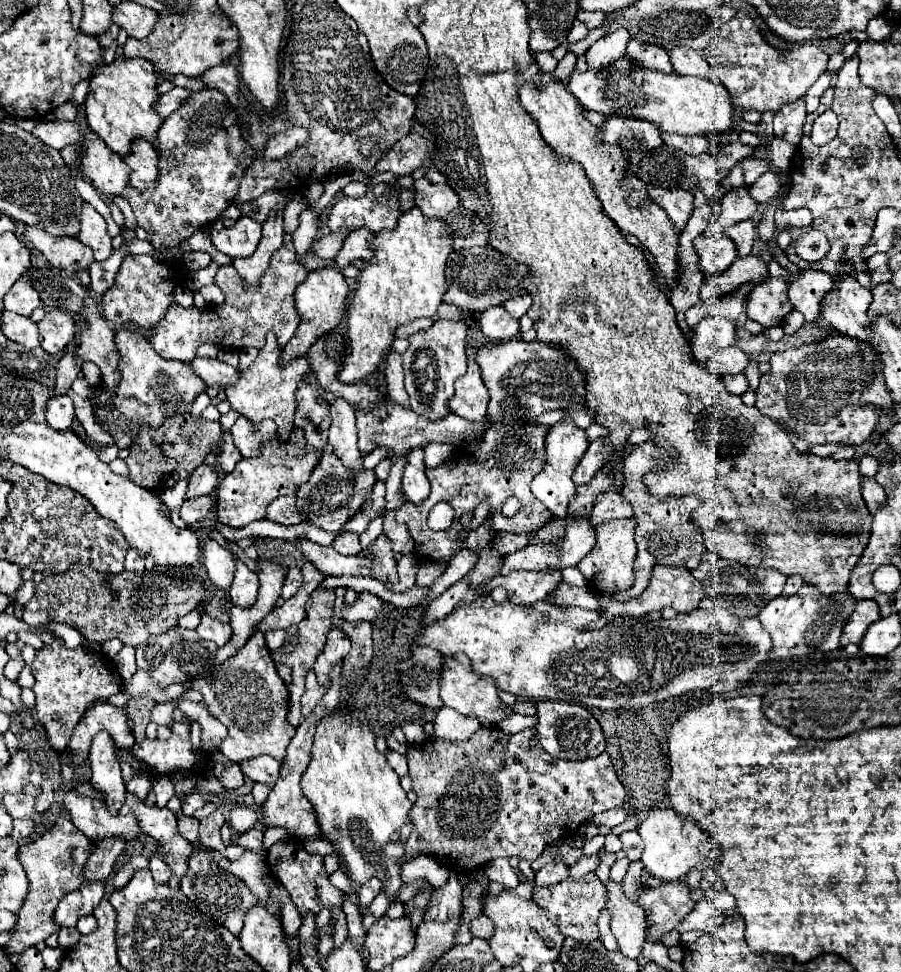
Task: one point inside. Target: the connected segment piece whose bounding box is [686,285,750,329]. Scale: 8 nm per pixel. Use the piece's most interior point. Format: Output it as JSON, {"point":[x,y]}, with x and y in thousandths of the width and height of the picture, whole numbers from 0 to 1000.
{"point":[809,316]}

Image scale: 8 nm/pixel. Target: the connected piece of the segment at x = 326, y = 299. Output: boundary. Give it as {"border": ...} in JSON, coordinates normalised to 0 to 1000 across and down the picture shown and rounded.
{"border":[[[362,275],[362,279],[344,279],[340,289],[329,297],[329,318],[333,324],[333,334],[326,343],[326,347],[315,355],[313,359],[313,373],[320,373],[322,369],[329,369],[333,365],[340,365],[342,359],[357,347],[362,341],[368,341],[382,326],[384,322],[384,312],[386,312],[388,295],[380,281],[373,275]]]}

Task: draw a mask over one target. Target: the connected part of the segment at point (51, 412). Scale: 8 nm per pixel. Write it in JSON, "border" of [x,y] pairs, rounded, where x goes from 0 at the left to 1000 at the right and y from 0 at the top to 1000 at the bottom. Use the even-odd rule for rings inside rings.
{"border":[[[60,406],[53,410],[51,433],[55,435],[55,439],[60,439],[64,443],[78,441],[80,431],[82,431],[82,417],[75,406]]]}

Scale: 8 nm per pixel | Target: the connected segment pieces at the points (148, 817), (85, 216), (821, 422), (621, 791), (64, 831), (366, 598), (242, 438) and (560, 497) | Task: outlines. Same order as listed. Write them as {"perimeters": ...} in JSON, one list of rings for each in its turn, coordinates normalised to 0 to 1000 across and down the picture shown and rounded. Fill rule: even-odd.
{"perimeters":[[[[142,816],[142,822],[133,838],[149,838],[155,853],[180,869],[182,886],[191,894],[191,902],[186,910],[198,915],[200,904],[209,896],[209,884],[213,880],[213,869],[206,863],[202,863],[202,859],[198,857],[195,841],[191,838],[191,834],[184,830],[175,832],[173,828],[162,828],[151,818]]],[[[93,209],[87,246],[104,258],[107,269],[118,269],[122,264],[122,260],[124,260],[124,246],[122,246],[122,242],[118,238],[118,227],[98,209]]],[[[928,341],[915,351],[855,365],[857,382],[844,388],[839,419],[859,433],[875,437],[877,450],[886,462],[895,464],[901,458],[917,456],[954,458],[968,448],[977,427],[968,419],[957,419],[952,410],[952,402],[957,402],[957,382],[952,382],[952,373],[943,367],[948,357],[966,357],[966,353]],[[937,357],[943,357],[941,363]]],[[[533,748],[517,762],[477,760],[468,766],[451,764],[451,781],[464,824],[455,834],[459,853],[448,867],[446,888],[462,880],[482,880],[502,896],[526,896],[533,894],[531,890],[542,890],[550,882],[593,886],[615,865],[642,853],[644,847],[661,836],[693,828],[695,822],[695,812],[686,801],[675,775],[648,783],[615,781],[597,769],[593,750],[582,750],[579,754],[564,758],[553,748]]],[[[75,838],[64,841],[62,849],[53,857],[49,857],[44,861],[44,865],[36,865],[36,867],[22,871],[20,884],[31,900],[33,915],[31,915],[24,935],[18,941],[18,952],[13,956],[13,964],[4,972],[7,983],[24,980],[31,974],[38,974],[38,972],[51,968],[55,962],[67,958],[64,950],[60,950],[60,935],[71,921],[75,921],[78,917],[84,917],[91,910],[91,892],[95,890],[100,876],[104,876],[104,867],[100,863],[95,863],[95,859],[91,855],[87,855],[82,851],[82,847],[78,847]]],[[[402,608],[397,610],[397,616],[393,622],[384,622],[380,624],[380,637],[397,641],[397,639],[415,639],[424,629],[424,616],[420,616],[417,612]]],[[[264,429],[264,433],[260,435],[260,439],[255,443],[257,443],[260,458],[264,460],[269,470],[284,470],[289,458],[295,456],[300,452],[300,448],[304,445],[302,435],[297,435],[297,433],[291,435],[291,443],[289,445],[282,445],[277,433],[269,431],[269,429]]],[[[628,427],[617,437],[608,439],[608,448],[606,448],[606,480],[593,491],[590,507],[595,509],[595,513],[599,513],[615,528],[615,532],[622,532],[622,534],[628,532],[630,517],[633,517],[635,509],[639,507],[639,499],[635,497],[635,487],[637,487],[639,478],[644,476],[646,468],[650,466],[650,460],[653,460],[653,452],[648,448],[648,441],[644,441],[635,433],[633,427]]]]}

